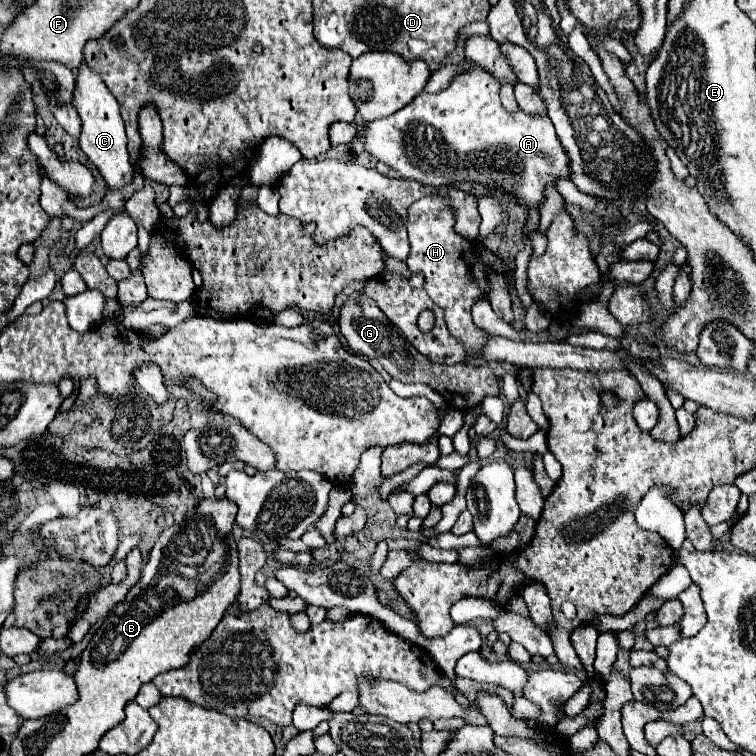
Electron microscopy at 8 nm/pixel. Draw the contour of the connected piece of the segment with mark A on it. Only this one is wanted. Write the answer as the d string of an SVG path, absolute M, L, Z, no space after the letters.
M473 64L471 70L465 70L465 72L461 72L461 74L455 74L453 82L451 82L445 90L441 90L441 92L437 92L437 94L421 92L411 104L407 104L405 108L401 108L401 110L395 112L393 116L381 118L381 120L373 120L373 122L367 122L367 124L359 124L361 128L359 128L359 132L357 132L357 138L363 142L365 150L367 150L373 158L377 158L379 162L383 162L383 164L391 166L393 170L397 170L397 172L401 174L401 178L417 180L417 182L421 182L421 184L425 184L425 186L435 186L435 188L439 188L439 186L457 186L457 184L461 184L461 182L477 182L477 184L483 184L483 186L489 184L489 186L503 188L503 190L515 194L521 204L541 206L541 202L543 202L543 198L545 198L545 196L543 196L545 184L547 184L549 180L555 182L555 180L559 180L561 176L569 176L569 160L567 160L567 156L565 156L561 144L557 142L557 134L555 134L555 128L553 128L549 116L529 116L529 114L525 114L525 112L517 112L517 114L505 112L505 108L501 106L501 100L499 100L499 88L501 88L499 82L497 82L489 72L485 72L481 66Z

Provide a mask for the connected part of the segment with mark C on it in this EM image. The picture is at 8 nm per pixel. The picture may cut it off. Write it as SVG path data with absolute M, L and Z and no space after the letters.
M85 64L77 70L77 76L75 76L73 106L77 108L77 112L81 116L81 124L83 124L81 138L79 138L81 150L97 166L97 170L105 178L107 186L113 190L119 190L125 184L131 184L135 168L129 162L127 136L125 136L125 126L121 120L121 114L119 114L119 104L117 104L115 96L107 90L103 80L99 76L95 76Z

